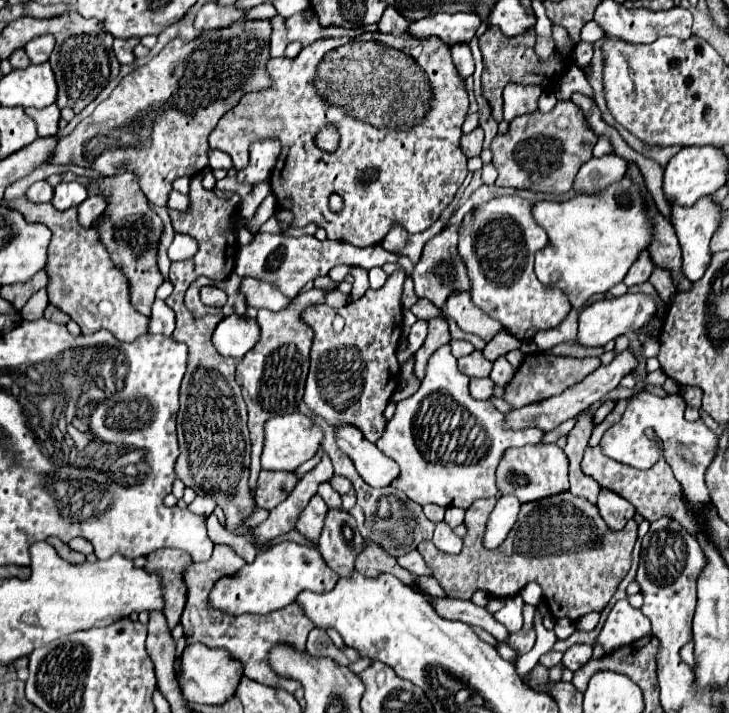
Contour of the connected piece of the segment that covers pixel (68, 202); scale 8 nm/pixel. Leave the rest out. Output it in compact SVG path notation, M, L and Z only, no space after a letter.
M71 181L71 183L59 183L55 187L55 195L53 195L53 207L59 209L59 211L65 211L69 207L77 207L79 203L83 203L87 199L87 187L77 183L77 181Z

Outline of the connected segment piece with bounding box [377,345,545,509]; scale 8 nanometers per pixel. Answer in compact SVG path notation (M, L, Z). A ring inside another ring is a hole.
M449 345L437 349L425 369L425 379L421 387L407 399L397 403L397 411L389 421L383 437L377 441L377 447L389 455L399 465L399 475L393 481L395 489L401 489L411 501L419 505L437 503L443 507L461 507L467 509L473 501L483 497L495 497L495 469L499 457L509 447L523 447L527 443L539 443L545 435L541 429L523 429L523 431L503 431L503 413L499 413L489 401L475 401L469 395L469 377L459 373L457 361Z

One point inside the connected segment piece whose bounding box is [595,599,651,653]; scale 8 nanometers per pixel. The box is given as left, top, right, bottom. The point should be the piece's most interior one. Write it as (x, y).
(625, 623)

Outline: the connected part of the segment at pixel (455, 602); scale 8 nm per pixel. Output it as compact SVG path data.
M433 597L433 609L445 619L455 619L455 621L463 621L467 625L483 627L497 641L505 641L509 635L507 629L499 621L495 621L493 615L487 613L487 609L477 607L473 601L463 601L463 599L455 599L455 597Z

